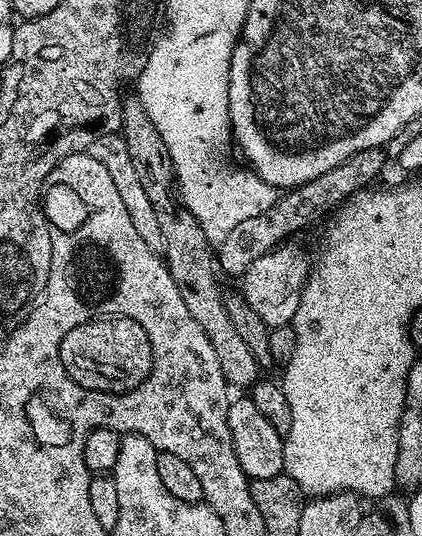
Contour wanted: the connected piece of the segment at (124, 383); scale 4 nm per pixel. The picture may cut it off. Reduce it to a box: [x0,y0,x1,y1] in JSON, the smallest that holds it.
[61,317,153,393]

